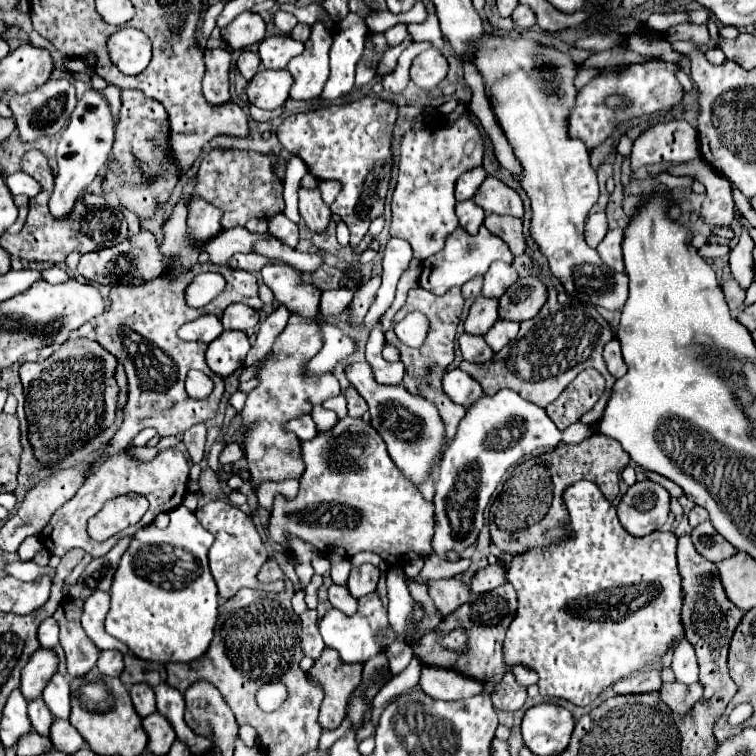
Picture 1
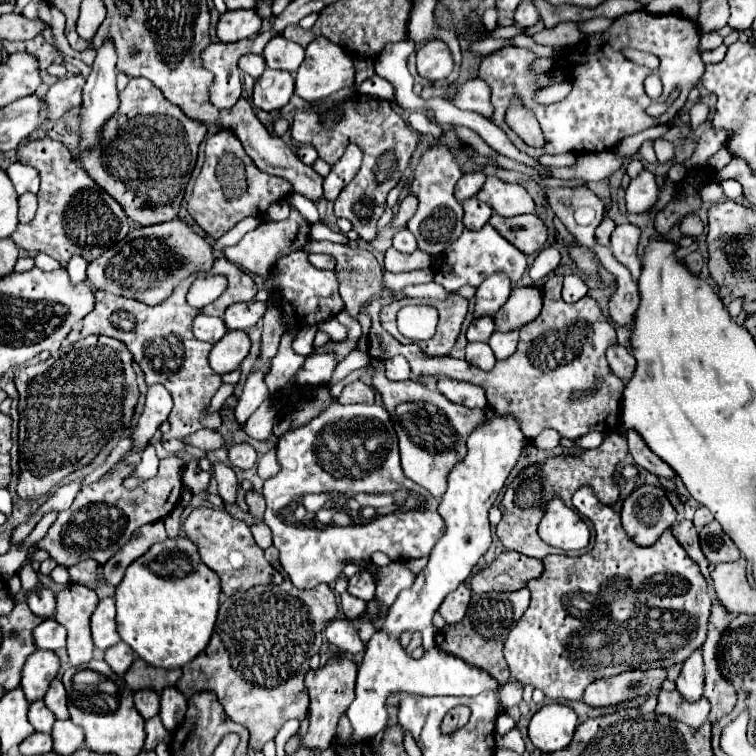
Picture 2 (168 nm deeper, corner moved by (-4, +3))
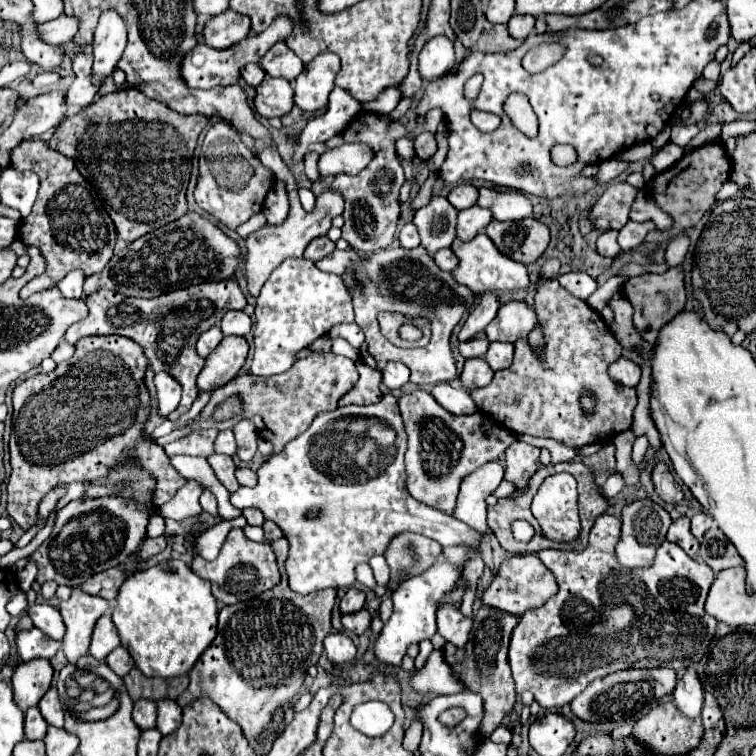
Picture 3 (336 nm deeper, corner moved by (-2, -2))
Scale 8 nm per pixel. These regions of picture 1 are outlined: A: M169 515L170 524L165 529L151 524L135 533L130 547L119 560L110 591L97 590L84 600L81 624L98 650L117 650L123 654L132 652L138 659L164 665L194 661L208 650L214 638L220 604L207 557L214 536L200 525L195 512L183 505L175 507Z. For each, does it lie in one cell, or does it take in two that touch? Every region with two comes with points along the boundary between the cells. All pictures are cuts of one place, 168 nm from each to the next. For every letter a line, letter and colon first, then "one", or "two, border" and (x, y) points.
A: two, border (109, 592), (110, 605), (105, 614), (104, 629), (123, 642), (129, 651)

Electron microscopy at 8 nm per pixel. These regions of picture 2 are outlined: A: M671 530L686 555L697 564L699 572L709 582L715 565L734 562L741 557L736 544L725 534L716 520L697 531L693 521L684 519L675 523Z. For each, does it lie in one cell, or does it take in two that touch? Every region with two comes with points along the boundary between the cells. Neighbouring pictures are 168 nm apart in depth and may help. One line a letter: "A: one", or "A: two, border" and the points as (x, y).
A: two, border (699, 531), (698, 540), (701, 552), (714, 565)

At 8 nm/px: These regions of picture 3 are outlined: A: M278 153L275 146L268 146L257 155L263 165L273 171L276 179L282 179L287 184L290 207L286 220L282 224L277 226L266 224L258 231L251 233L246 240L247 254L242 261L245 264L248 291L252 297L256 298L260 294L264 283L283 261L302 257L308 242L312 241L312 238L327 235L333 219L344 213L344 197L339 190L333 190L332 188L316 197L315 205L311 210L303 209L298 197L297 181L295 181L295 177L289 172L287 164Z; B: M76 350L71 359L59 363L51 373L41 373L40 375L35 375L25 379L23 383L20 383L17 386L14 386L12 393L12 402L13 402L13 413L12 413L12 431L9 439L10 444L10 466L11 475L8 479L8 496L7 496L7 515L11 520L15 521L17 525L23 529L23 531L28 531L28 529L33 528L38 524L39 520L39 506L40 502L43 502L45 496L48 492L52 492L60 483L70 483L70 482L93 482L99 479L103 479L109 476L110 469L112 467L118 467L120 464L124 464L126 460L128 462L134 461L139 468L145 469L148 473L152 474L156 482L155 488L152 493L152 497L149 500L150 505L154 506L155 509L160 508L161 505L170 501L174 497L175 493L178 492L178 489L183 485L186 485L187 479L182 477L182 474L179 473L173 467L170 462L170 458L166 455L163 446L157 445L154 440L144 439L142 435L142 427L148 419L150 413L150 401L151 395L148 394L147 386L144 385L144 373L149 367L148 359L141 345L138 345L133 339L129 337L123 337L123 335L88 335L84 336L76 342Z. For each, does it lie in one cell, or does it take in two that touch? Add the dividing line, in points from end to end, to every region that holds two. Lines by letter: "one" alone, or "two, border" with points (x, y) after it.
A: one
B: one

